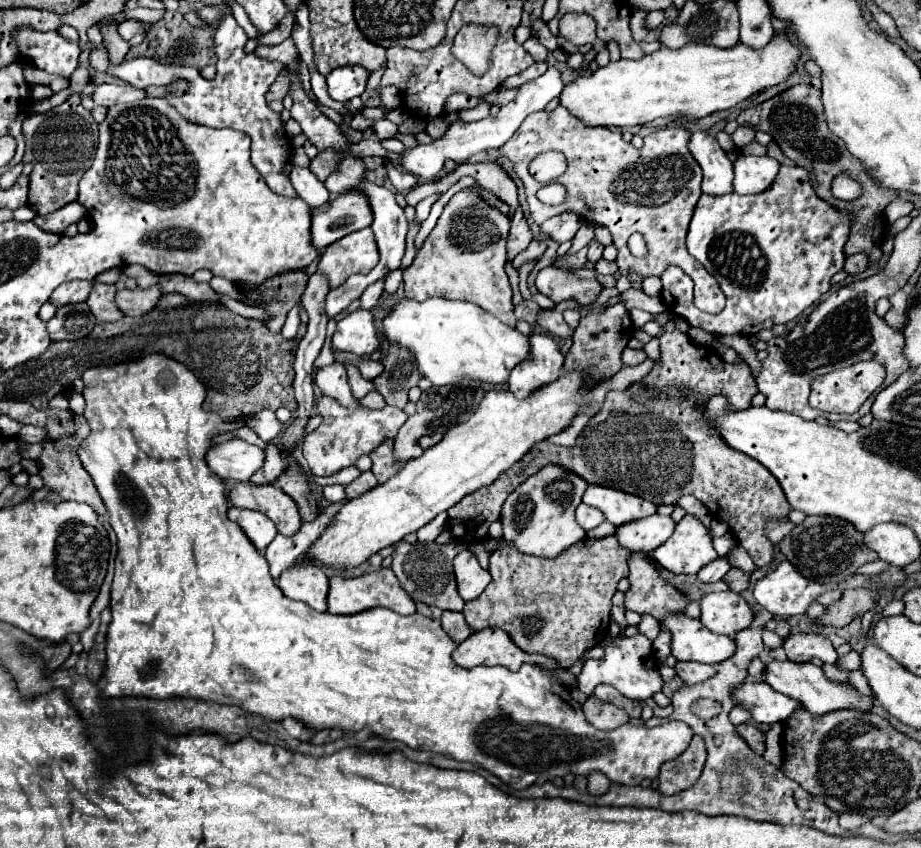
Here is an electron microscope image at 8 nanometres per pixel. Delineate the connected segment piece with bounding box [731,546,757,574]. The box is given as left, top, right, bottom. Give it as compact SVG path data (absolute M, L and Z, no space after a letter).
M731 548L731 552L735 552L735 566L737 568L741 568L741 570L745 570L745 572L752 574L757 568L749 558L747 558L747 554L741 550L741 548Z

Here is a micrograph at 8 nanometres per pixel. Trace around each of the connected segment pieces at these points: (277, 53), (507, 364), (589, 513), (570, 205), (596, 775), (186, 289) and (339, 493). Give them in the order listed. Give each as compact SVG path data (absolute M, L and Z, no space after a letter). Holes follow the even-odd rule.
M287 38L279 46L259 46L255 50L255 54L263 56L265 60L277 60L277 62L281 62L285 66L289 66L295 58L299 58L299 50L297 50L293 38Z
M403 298L395 304L391 314L383 320L385 334L389 342L397 342L405 348L409 348L419 364L419 372L433 382L433 386L447 386L455 384L459 380L471 378L487 384L505 384L511 370L521 364L523 360L531 358L531 344L529 336L517 332L515 328L509 328L499 318L491 316L483 308L471 304L471 302L459 302L459 300L443 300L443 298L431 298L425 302Z
M579 504L577 508L577 522L583 530L591 530L603 522L603 514L597 508L589 508L587 504Z
M559 106L553 112L543 110L527 116L515 136L503 144L501 150L513 162L517 176L525 184L529 210L537 224L543 224L547 218L565 210L575 212L577 216L583 214L587 222L603 224L613 234L613 244L619 250L615 262L621 270L629 270L641 278L647 278L661 276L667 264L675 264L683 268L695 282L695 306L703 312L717 314L725 308L725 294L719 288L719 282L685 248L685 234L697 200L701 198L703 178L697 160L687 148L689 138L691 132L681 126L661 128L647 134L645 146L637 150L625 142L619 132L611 132L601 126L583 126L579 120L573 120L573 114L567 108ZM543 150L559 150L567 158L565 174L555 180L567 190L567 198L561 206L545 206L535 196L543 184L533 180L527 166ZM633 232L641 232L645 238L647 254L643 258L635 258L627 248L627 240Z
M591 772L589 774L589 794L605 794L609 790L611 782L605 774L601 772Z
M175 274L175 276L159 276L159 286L161 290L167 292L179 292L183 296L187 296L189 300L197 300L197 302L209 302L209 304L221 304L217 292L209 286L209 284L199 284L189 276L183 274Z
M325 486L323 488L323 498L327 502L341 502L345 496L345 488L343 486Z

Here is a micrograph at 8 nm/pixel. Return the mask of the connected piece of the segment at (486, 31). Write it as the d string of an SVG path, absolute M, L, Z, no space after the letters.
M467 24L459 30L453 44L453 56L477 76L489 69L489 54L499 36L496 26Z

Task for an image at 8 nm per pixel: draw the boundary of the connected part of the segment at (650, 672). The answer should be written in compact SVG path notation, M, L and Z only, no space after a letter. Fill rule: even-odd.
M635 634L635 636L619 636L619 640L603 640L601 642L603 648L603 658L599 660L587 660L583 664L583 672L579 674L579 690L585 692L587 696L593 694L595 686L599 684L611 684L615 686L623 696L631 698L631 700L647 700L651 698L655 692L659 692L663 688L663 678L659 674L657 664L647 655L652 653L652 641L645 638L643 634ZM644 659L648 659L645 660Z

